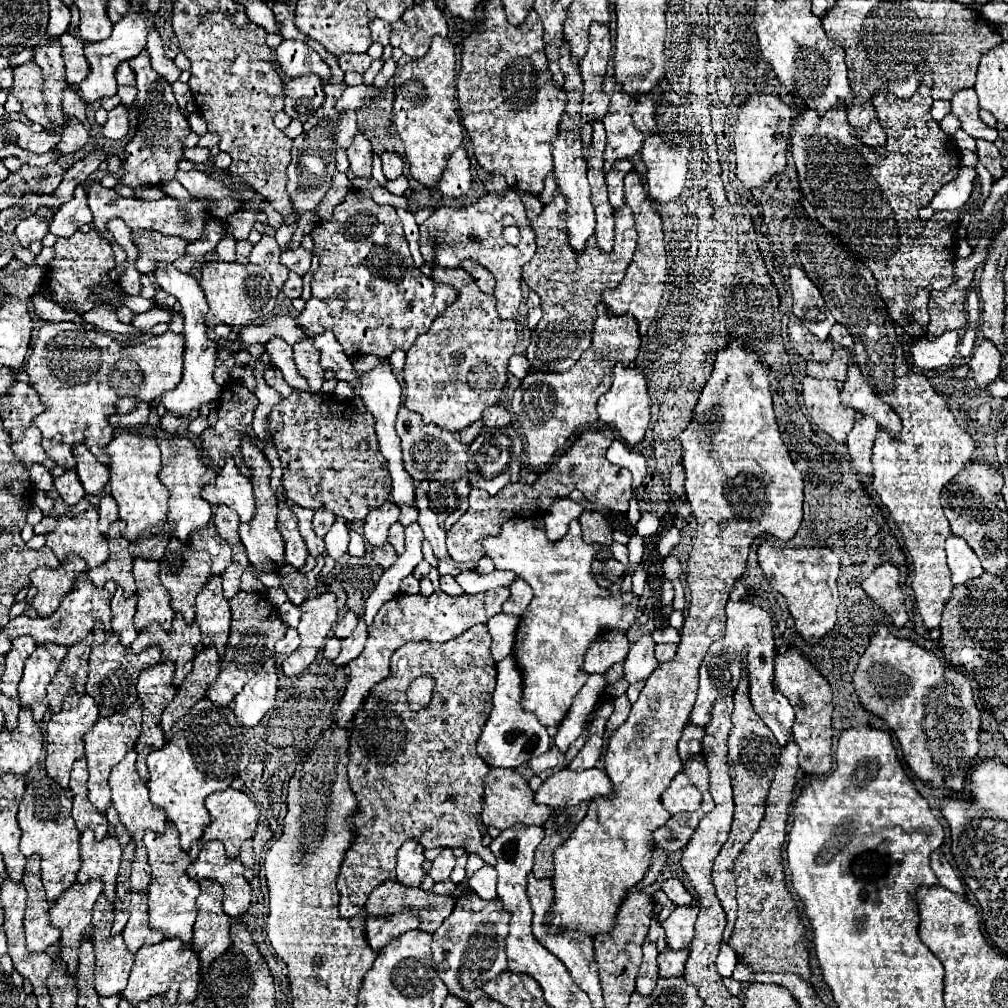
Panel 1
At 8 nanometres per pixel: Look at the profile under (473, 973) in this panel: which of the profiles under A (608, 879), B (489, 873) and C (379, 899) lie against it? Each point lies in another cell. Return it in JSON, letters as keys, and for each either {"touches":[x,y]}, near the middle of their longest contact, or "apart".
{"A":"apart","B":{"touches":[482,896]},"C":{"touches":[446,918]}}

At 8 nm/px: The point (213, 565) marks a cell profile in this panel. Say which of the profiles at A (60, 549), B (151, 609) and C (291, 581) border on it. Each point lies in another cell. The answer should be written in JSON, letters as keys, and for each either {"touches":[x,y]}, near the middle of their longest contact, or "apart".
{"A":"apart","B":{"touches":[165,587]},"C":"apart"}

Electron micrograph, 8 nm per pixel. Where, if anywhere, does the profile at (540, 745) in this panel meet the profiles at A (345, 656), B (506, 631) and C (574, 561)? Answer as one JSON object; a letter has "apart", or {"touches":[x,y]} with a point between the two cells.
{"A":"apart","B":{"touches":[504,657]},"C":{"touches":[522,693]}}

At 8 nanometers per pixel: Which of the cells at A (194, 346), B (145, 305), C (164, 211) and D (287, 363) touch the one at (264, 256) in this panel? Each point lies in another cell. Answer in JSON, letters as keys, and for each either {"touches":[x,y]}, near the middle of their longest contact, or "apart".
{"A":"apart","B":"apart","C":"apart","D":"apart"}

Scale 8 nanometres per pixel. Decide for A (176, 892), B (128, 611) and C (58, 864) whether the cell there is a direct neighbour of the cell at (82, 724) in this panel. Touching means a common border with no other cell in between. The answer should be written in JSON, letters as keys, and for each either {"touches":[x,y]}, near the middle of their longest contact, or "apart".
{"A":"apart","B":"apart","C":{"touches":[55,781]}}

